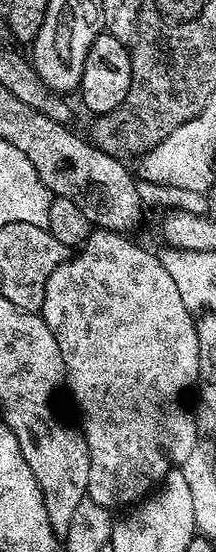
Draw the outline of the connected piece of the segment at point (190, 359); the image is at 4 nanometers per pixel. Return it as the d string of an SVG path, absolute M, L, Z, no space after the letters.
M92 228L89 236L78 246L76 255L68 256L65 263L49 275L49 283L45 283L45 303L41 310L43 322L53 331L53 339L57 339L57 347L61 347L61 359L65 363L65 385L71 388L71 397L79 408L79 417L83 420L81 432L87 440L89 447L89 487L87 496L93 499L93 503L101 503L101 507L112 511L118 510L118 505L131 507L140 499L148 496L166 478L167 474L176 467L182 466L185 459L195 449L195 421L187 414L183 401L179 396L183 389L199 381L199 352L197 351L197 331L195 330L196 318L186 309L177 286L173 283L172 276L162 265L160 258L149 250L142 249L131 242L130 236L122 233L114 233L108 229Z

